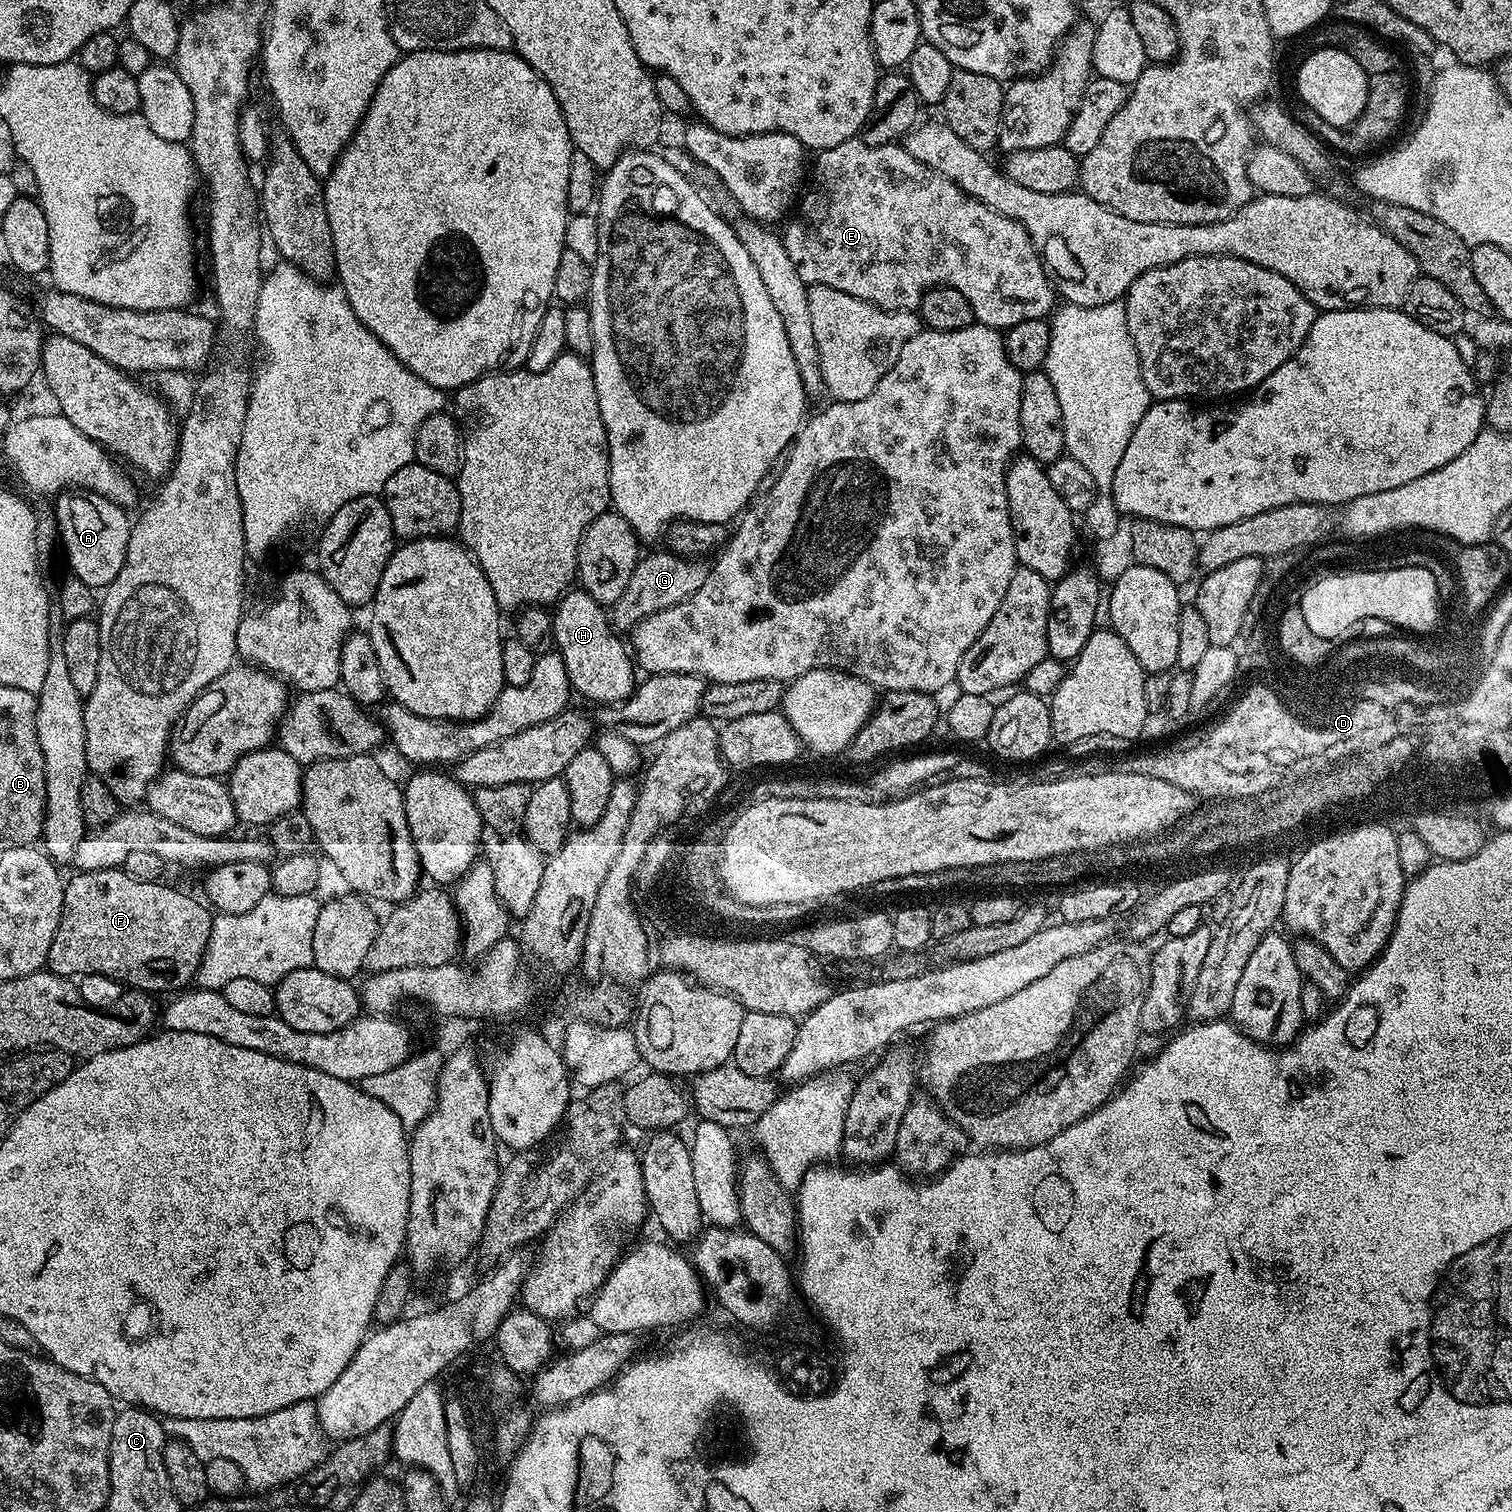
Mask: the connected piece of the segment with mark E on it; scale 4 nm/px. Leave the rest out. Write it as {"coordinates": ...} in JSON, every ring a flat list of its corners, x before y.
{"coordinates":[[857,138,842,142,833,148,825,148,817,156,820,157,817,158,816,165,814,163,811,165,806,191,799,197,798,207,794,212,796,217,785,226,784,232,782,231,786,254,790,254,790,262,794,262,794,270,798,270,798,275,804,284,809,286,821,284,830,286,834,290,842,290,842,294,850,294,862,302,887,312,916,312,920,306,920,299,929,288,953,288,958,290,958,294,962,294,962,298,966,298,966,302,970,302,972,319,975,323,1001,330,1006,330,1018,322,1026,322,1030,318,1043,320,1053,311,1057,303,1055,300,1058,300,1058,293,1045,269,1044,261,1040,258,1040,253,1032,245,1030,234,1017,220,1011,220,990,210,990,206,966,194,957,184,950,182,950,178,918,162,899,143,870,146,866,141]]}

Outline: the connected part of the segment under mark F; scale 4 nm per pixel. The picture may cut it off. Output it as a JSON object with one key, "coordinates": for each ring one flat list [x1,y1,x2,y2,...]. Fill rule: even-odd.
{"coordinates":[[123,867,77,871,75,875,64,886,64,909,54,942,50,942,47,971,69,978,105,976,108,980,128,984,124,986,129,989,149,994,175,993,187,989,195,981,210,942,214,919,207,903,199,904,194,897,171,888,168,882,134,882,124,873]]}

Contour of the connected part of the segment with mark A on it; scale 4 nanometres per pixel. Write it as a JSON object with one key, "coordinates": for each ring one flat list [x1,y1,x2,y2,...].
{"coordinates":[[83,490,59,493,54,500,54,511,59,528,59,543,63,555,64,552,68,555,71,575,82,578,82,582,94,590,107,588,114,578,118,578,122,541,130,527,129,513,106,498]]}

